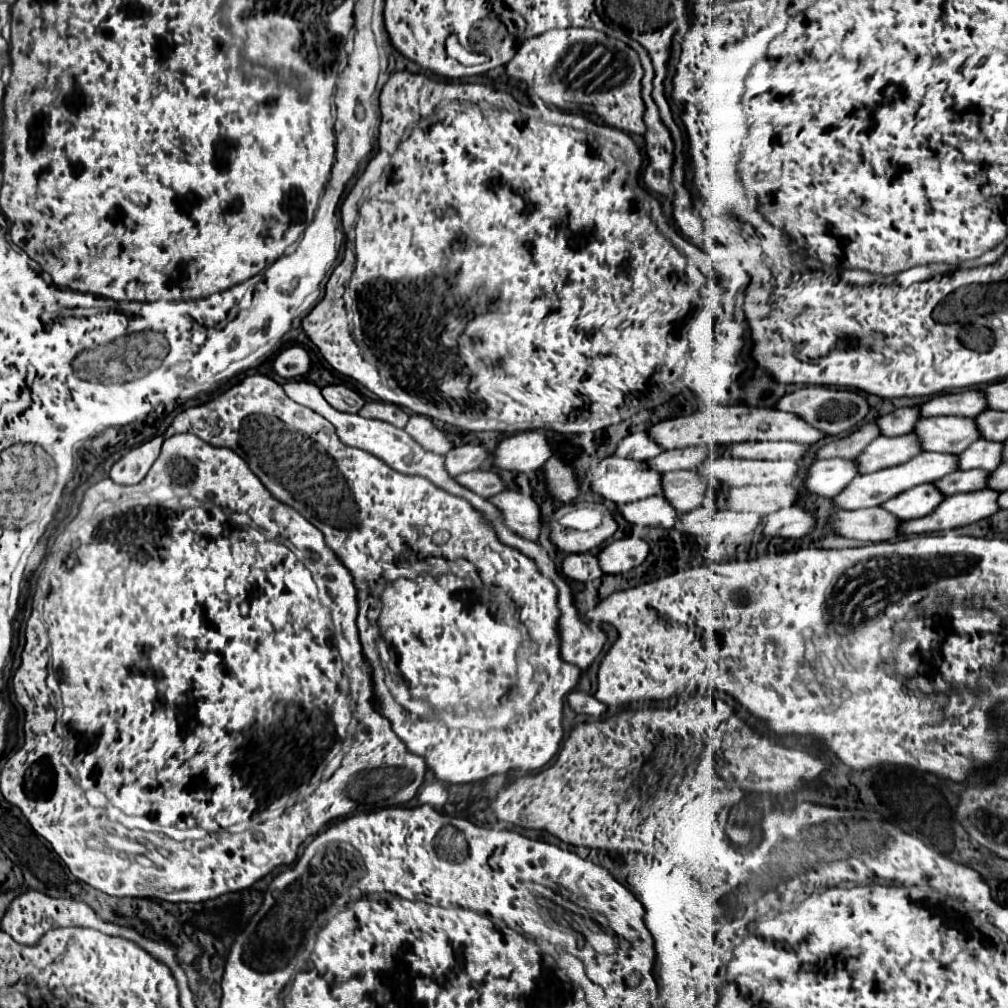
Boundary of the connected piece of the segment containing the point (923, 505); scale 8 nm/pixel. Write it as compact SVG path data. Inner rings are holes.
M926 483L926 485L918 485L906 491L906 495L888 499L882 507L890 511L892 515L896 515L900 521L910 521L910 519L918 519L918 517L924 517L936 511L942 499L944 495L938 491L938 487L932 483ZM922 509L930 509L930 511L922 511Z

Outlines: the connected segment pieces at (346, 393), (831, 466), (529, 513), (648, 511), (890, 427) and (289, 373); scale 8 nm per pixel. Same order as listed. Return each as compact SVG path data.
M328 385L322 389L322 395L334 409L344 411L344 413L358 413L364 405L362 395L344 385Z
M820 459L810 467L806 487L816 495L834 497L858 475L856 459Z
M504 491L490 497L490 501L502 511L506 525L512 531L518 531L518 535L534 541L542 537L540 505L530 495L522 495L520 491Z
M654 495L654 497L642 499L642 501L620 505L618 511L630 523L640 523L640 525L648 525L648 527L664 527L664 529L672 529L680 517L680 513L674 511L670 501L662 495Z
M902 407L892 411L890 415L884 415L880 419L876 419L878 427L882 427L882 435L904 435L914 431L916 423L922 419L920 415L920 407Z
M294 345L278 353L274 359L274 371L284 377L284 379L294 379L294 377L304 377L310 371L310 357L308 351Z

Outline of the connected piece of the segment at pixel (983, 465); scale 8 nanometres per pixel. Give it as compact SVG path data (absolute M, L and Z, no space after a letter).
M978 439L964 453L960 453L960 469L986 469L994 471L1002 463L1002 443Z

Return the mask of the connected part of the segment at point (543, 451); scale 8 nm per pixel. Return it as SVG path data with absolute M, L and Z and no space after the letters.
M522 431L506 437L494 451L496 465L508 471L540 471L546 459L552 457L552 447L540 431Z

